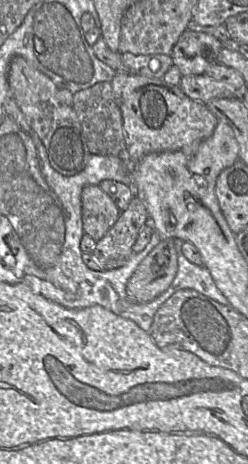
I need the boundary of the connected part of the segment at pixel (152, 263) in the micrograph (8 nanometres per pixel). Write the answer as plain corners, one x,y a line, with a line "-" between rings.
173,239
161,240
141,261
126,286
126,296
134,303
147,303
162,294
178,269
178,249

